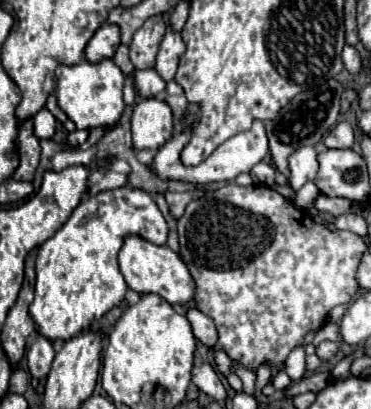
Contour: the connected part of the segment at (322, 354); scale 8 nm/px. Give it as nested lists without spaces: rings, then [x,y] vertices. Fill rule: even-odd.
[[[323,341],[317,345],[317,357],[321,361],[331,361],[337,355],[337,351],[339,351],[337,343],[331,343],[331,341]]]

